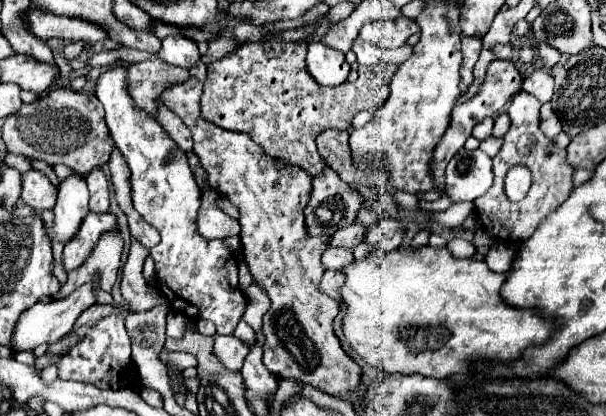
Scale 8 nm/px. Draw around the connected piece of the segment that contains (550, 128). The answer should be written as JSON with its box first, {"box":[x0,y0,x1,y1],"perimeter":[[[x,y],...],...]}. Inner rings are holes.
{"box":[541,102,563,140],"perimeter":[[[549,102],[543,104],[543,108],[541,108],[541,128],[543,128],[545,136],[551,138],[551,140],[553,140],[559,132],[563,132],[563,124],[561,124],[561,120],[557,118],[557,114],[553,112],[553,108],[551,108]]]}

